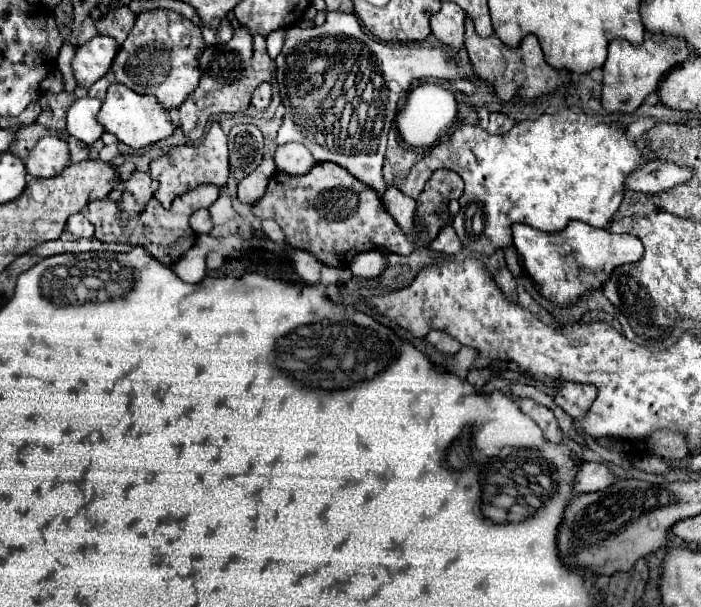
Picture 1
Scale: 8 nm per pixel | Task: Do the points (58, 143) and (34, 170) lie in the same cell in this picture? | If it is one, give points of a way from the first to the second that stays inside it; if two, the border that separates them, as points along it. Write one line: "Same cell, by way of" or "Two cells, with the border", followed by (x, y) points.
Same cell, by way of (34, 168)

